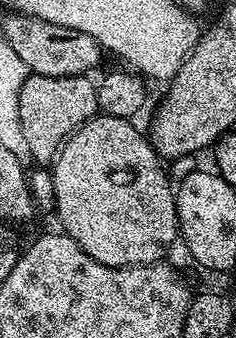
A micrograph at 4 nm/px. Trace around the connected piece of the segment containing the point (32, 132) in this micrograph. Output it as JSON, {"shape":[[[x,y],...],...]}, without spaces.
{"shape":[[[30,74],[18,93],[20,96],[20,128],[24,128],[24,141],[28,143],[28,152],[38,164],[50,164],[57,158],[59,150],[87,120],[99,113],[98,87],[93,77],[77,74],[76,76],[40,76]]]}

